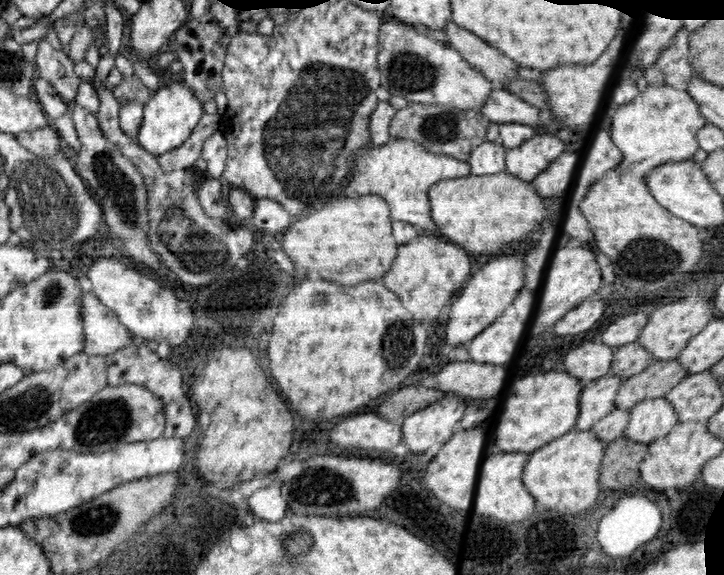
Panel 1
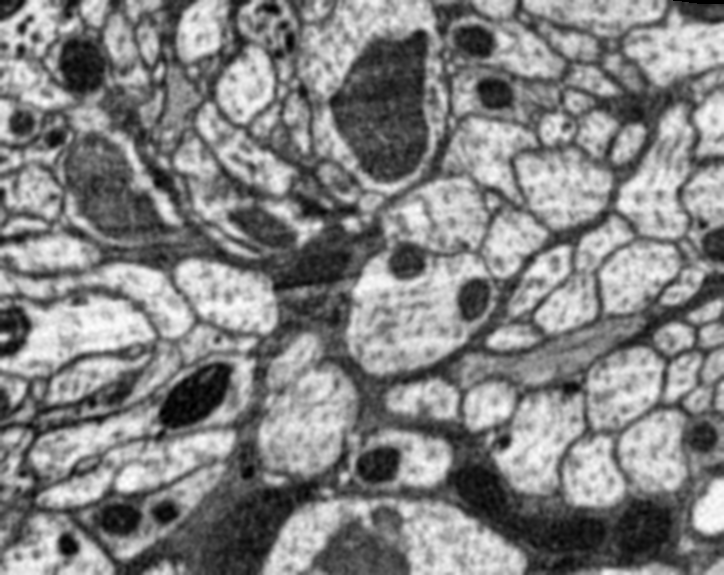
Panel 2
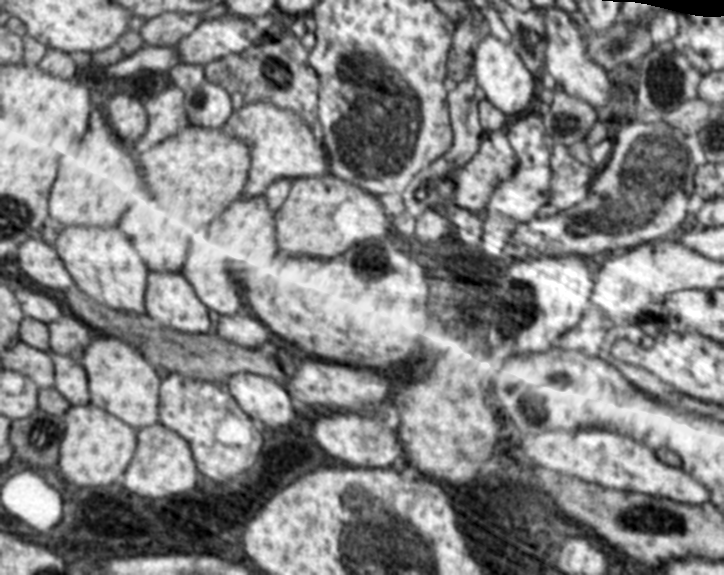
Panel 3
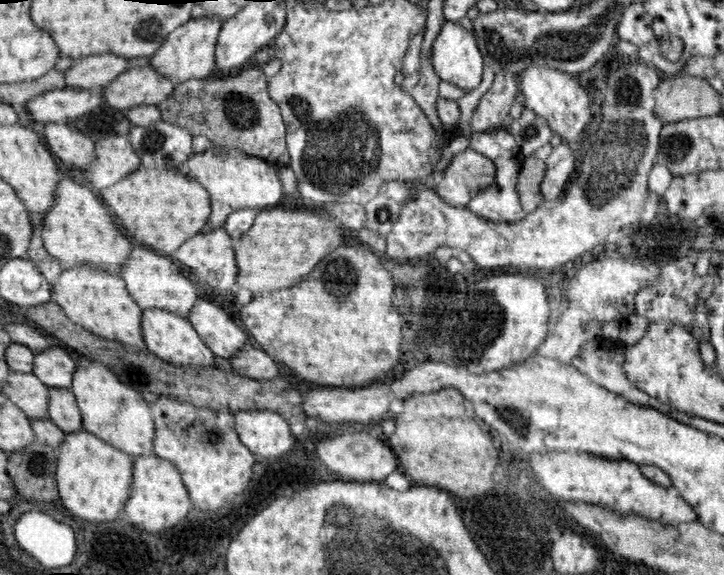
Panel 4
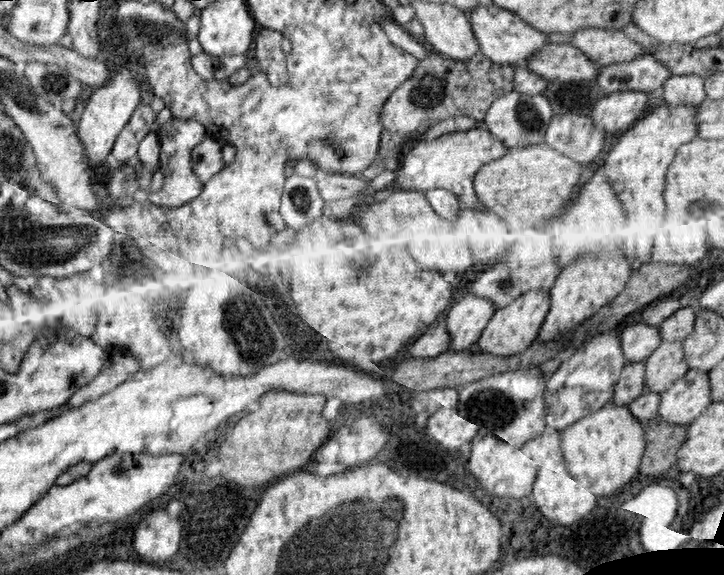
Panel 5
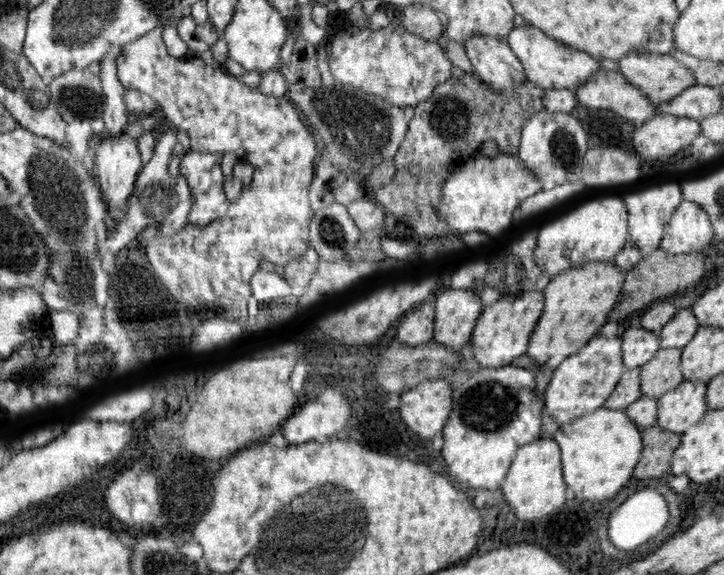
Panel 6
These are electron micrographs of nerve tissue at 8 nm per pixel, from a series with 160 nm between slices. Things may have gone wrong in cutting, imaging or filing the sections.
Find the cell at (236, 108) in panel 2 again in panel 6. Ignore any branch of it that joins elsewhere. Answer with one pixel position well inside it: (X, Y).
(254, 39)

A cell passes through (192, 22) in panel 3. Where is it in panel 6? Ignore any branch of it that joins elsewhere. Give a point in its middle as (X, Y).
(661, 77)

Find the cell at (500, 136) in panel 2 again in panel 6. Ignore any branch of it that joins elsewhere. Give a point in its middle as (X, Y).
(483, 197)

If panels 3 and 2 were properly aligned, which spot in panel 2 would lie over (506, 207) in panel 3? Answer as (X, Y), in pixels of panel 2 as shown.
(267, 215)

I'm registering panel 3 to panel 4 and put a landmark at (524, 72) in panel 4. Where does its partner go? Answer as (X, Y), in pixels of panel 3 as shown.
(556, 76)

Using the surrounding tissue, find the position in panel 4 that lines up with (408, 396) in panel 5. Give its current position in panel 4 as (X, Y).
(314, 410)

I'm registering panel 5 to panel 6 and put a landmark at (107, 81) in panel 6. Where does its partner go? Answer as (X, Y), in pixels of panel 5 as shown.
(85, 67)

